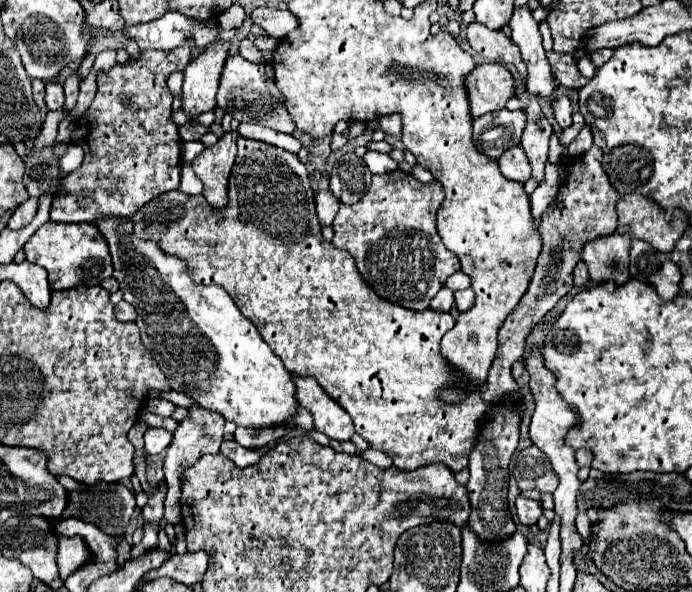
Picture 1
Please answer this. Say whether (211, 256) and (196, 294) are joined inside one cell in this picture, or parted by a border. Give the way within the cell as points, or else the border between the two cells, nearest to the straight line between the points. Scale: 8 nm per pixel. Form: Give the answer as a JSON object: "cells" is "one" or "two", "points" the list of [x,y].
{"cells":"two","points":[[170,253],[187,261],[192,278],[198,284],[221,286],[227,290],[231,299],[236,303]]}

